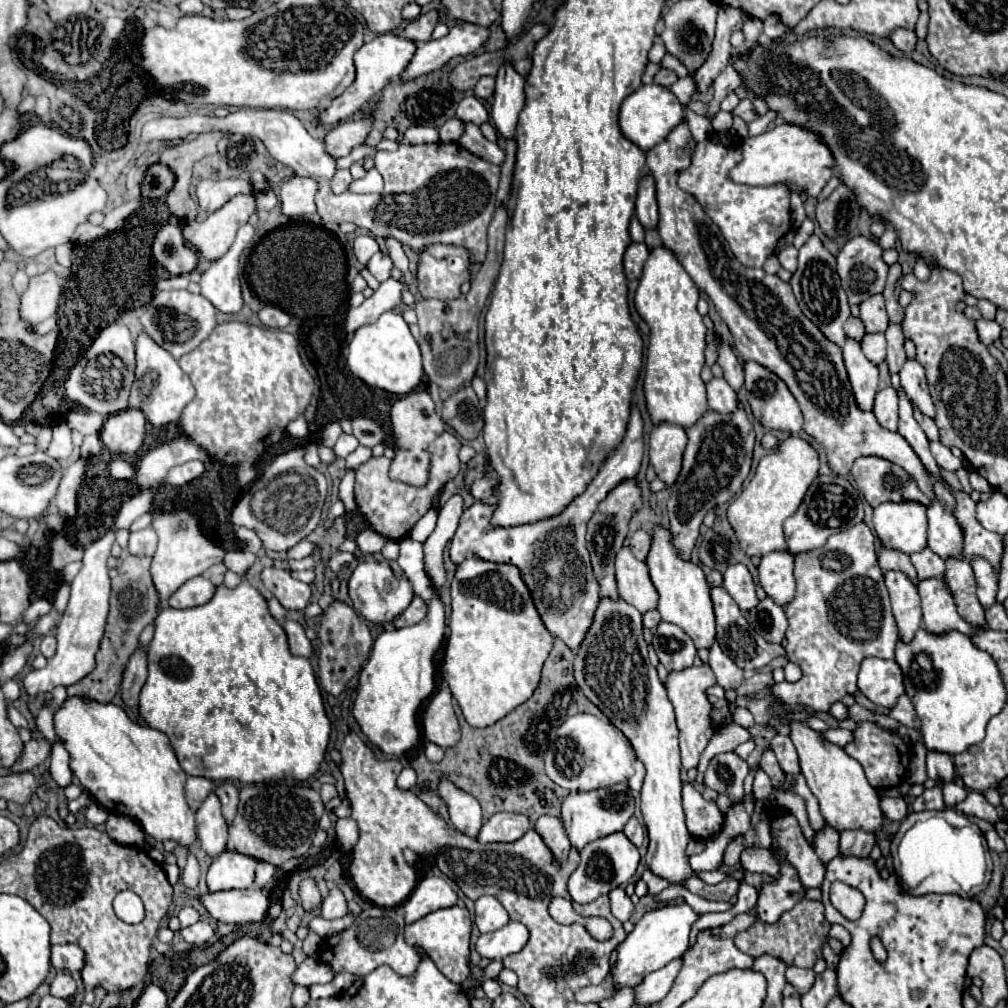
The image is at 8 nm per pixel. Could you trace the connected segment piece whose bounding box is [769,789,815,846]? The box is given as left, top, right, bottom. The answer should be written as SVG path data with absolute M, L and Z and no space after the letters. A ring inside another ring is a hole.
M775 789L769 800L773 806L786 807L796 816L806 840L813 846L815 831L810 826L805 801L792 791L784 789Z

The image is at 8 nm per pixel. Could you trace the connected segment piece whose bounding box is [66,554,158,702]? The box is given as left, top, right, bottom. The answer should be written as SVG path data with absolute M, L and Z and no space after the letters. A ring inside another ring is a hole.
M128 554L124 562L120 564L118 576L116 580L112 580L110 614L108 614L104 638L100 642L100 650L96 654L96 668L88 676L84 676L80 682L68 686L66 688L68 696L80 694L80 696L90 696L98 702L110 702L120 690L120 682L122 682L122 674L128 664L128 658L138 648L138 636L156 618L156 612L158 612L158 590L152 582L150 562L152 558L148 556Z

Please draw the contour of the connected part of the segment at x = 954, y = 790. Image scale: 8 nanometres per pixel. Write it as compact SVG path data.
M946 782L942 784L942 792L944 792L944 802L946 806L954 806L956 802L962 802L966 798L966 788L954 784L954 782Z

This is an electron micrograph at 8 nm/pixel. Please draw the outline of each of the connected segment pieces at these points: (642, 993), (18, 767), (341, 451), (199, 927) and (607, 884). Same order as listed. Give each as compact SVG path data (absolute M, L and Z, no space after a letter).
M678 958L678 960L668 962L664 968L646 974L642 978L642 982L636 984L636 988L634 988L634 1002L640 1006L648 1006L648 1004L652 1006L652 1004L660 1002L672 988L672 982L676 980L680 966L682 966L682 962Z
M40 738L40 740L26 742L20 758L18 758L18 760L14 762L14 766L10 768L10 774L36 768L38 764L42 764L42 762L46 760L48 752L50 752L50 742L46 742L46 740L42 740L42 738Z
M340 434L336 446L334 446L334 452L336 456L340 458L346 458L350 452L354 452L358 448L358 442L356 442L356 436L354 434Z
M200 920L200 922L196 922L196 924L188 926L188 928L182 928L180 934L184 936L184 940L188 944L192 944L192 946L204 946L214 936L214 928L208 922Z
M624 832L608 834L604 838L598 838L596 842L590 842L588 846L584 846L584 850L580 850L580 856L582 856L582 862L568 880L568 892L572 900L578 904L592 902L598 896L608 894L618 886L624 886L636 874L636 866L640 862L638 848L626 838Z

